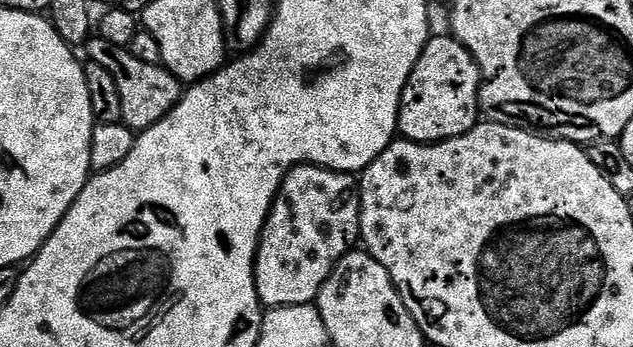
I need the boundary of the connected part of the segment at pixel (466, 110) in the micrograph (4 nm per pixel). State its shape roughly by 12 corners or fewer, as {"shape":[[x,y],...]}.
{"shape":[[452,34],[431,35],[402,91],[418,144],[480,122],[482,75]]}

